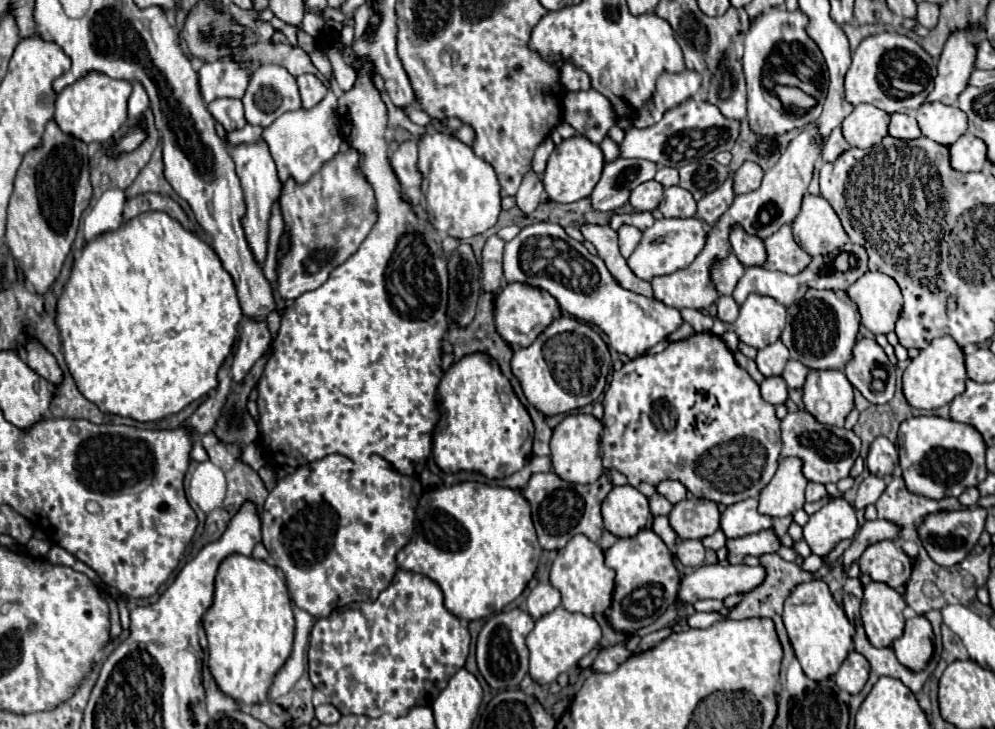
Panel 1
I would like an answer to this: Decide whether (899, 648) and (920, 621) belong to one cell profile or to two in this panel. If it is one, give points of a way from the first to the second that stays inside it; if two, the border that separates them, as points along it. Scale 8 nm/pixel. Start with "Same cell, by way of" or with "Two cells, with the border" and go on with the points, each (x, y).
Same cell, by way of (910, 641)

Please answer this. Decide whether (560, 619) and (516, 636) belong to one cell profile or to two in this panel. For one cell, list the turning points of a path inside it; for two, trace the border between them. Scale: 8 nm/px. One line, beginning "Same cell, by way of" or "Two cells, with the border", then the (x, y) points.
Two cells, with the border (529, 673), (529, 649), (526, 645), (526, 637), (528, 637), (530, 631), (534, 629), (535, 620)

